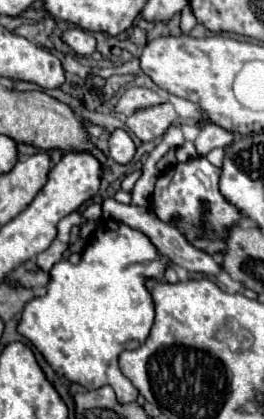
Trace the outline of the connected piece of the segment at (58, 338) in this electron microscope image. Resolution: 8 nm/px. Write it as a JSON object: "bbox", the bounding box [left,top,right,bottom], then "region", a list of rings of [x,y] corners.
{"bbox":[18,219,170,403],"region":[[[104,219],[98,223],[96,231],[86,243],[80,263],[74,269],[58,269],[58,265],[50,271],[50,283],[46,297],[36,297],[26,303],[22,311],[22,319],[18,331],[34,343],[36,349],[46,357],[52,369],[66,377],[72,383],[82,385],[84,389],[98,389],[102,385],[110,385],[116,391],[118,403],[134,403],[138,397],[136,387],[118,367],[118,355],[122,351],[130,351],[140,347],[150,335],[150,327],[154,323],[154,303],[152,293],[146,287],[146,281],[164,281],[164,273],[170,261],[158,253],[154,243],[138,229],[132,229],[114,219]]]}

